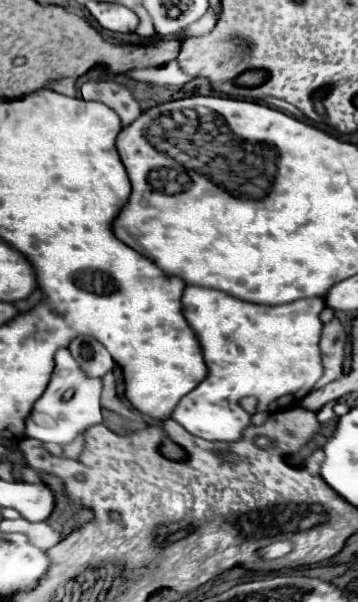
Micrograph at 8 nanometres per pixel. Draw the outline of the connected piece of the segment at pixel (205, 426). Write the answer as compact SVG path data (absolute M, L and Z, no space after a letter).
M188 285L184 289L182 305L184 317L194 329L202 345L204 361L208 365L208 377L192 393L188 393L172 413L172 419L192 435L208 441L240 441L244 437L244 431L252 425L252 415L240 407L242 397L254 395L258 399L258 413L278 411L282 407L298 405L322 377L320 335L324 323L320 321L320 311L326 307L324 299L300 299L286 305L258 305L242 301L218 289Z

